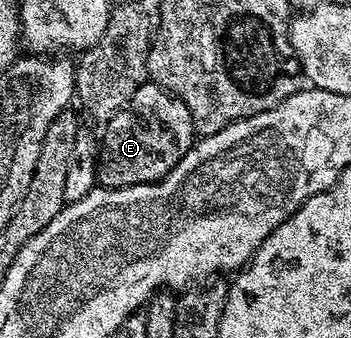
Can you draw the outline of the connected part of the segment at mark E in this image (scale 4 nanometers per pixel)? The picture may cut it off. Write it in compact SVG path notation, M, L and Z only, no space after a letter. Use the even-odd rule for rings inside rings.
M146 82L134 90L126 107L115 112L103 128L104 140L102 136L96 162L96 178L102 188L155 184L191 150L197 135L190 110L155 82Z

